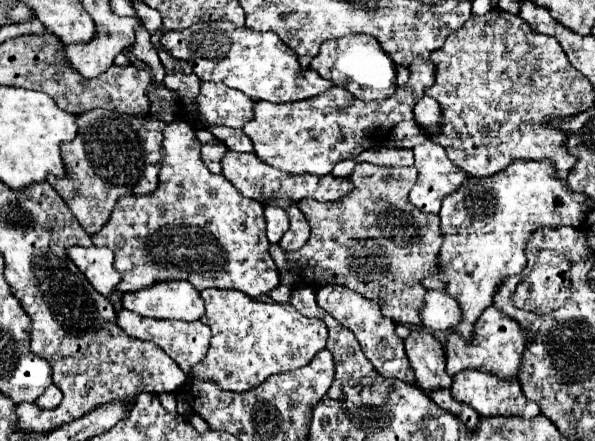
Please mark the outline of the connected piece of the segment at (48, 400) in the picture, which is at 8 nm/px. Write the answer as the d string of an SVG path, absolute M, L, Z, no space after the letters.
M50 384L50 388L36 400L36 404L38 404L40 408L44 408L44 410L50 410L50 408L56 408L56 406L60 404L60 400L62 400L60 388L56 388L54 384Z

